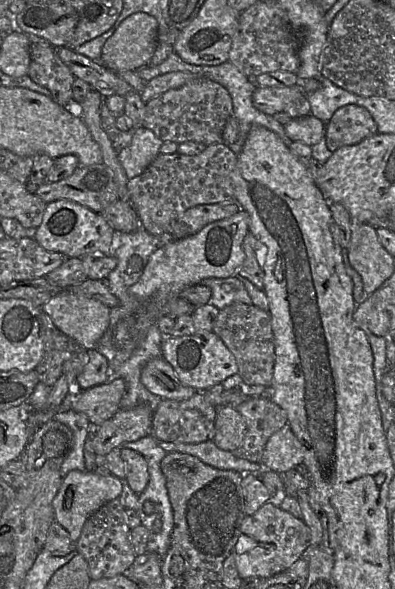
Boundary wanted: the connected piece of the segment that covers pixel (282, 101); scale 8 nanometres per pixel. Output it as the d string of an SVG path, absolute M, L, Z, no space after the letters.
M301 85L286 87L261 87L253 94L253 104L262 113L273 116L288 112L293 102L306 96Z

